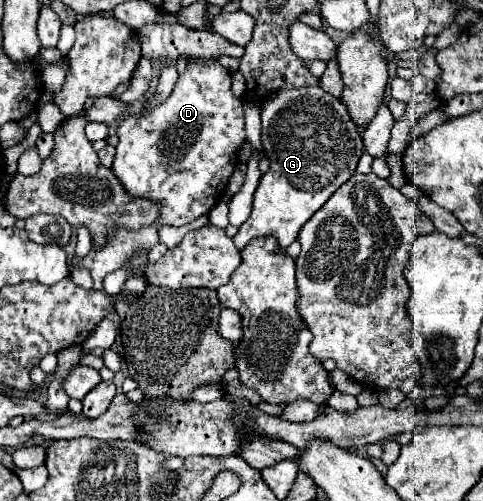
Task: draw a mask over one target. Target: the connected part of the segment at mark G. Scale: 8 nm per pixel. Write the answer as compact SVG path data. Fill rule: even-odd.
M319 86L271 92L271 96L265 98L261 122L261 144L271 166L261 176L253 194L251 216L239 226L233 242L237 248L245 248L251 238L271 234L281 248L287 248L297 240L301 226L355 174L363 154L363 140L347 106Z

